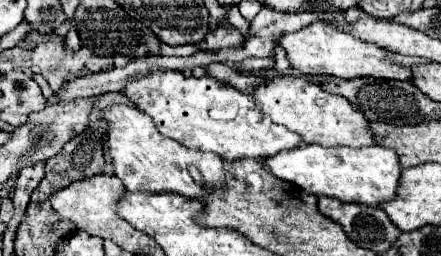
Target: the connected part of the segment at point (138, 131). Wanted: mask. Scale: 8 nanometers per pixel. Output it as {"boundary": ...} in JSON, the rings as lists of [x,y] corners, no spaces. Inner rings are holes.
{"boundary":[[[110,105],[100,109],[100,117],[108,121],[108,153],[112,157],[114,175],[124,183],[128,191],[180,191],[184,197],[200,199],[208,193],[188,173],[188,167],[198,167],[204,181],[220,187],[224,185],[224,165],[218,155],[210,151],[188,149],[174,139],[168,139],[156,131],[156,125],[148,115],[130,105]]]}

